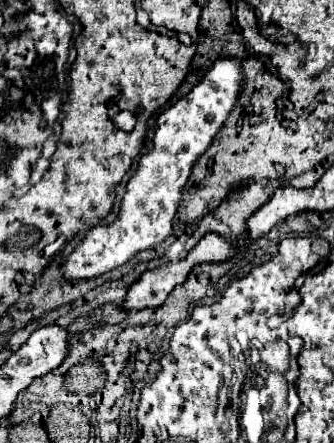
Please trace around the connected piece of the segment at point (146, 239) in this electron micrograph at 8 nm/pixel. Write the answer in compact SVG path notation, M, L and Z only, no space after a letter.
M219 59L191 93L157 117L153 149L141 157L137 173L129 179L119 217L111 225L97 225L87 233L63 265L63 275L67 279L89 279L113 271L127 263L135 253L155 247L173 233L173 217L191 169L197 157L209 149L229 111L237 105L241 83L243 73L239 61Z

